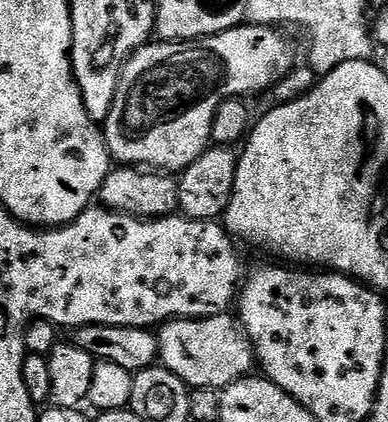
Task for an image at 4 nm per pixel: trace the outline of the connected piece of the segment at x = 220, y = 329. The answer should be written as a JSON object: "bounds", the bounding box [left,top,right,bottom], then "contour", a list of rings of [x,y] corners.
{"bounds":[156,315,256,390],"contour":[[[233,315],[199,316],[197,320],[168,320],[156,332],[158,338],[158,360],[161,367],[168,369],[176,378],[185,382],[187,388],[212,388],[221,390],[232,382],[244,380],[256,368],[254,346],[251,344],[246,331]]]}

